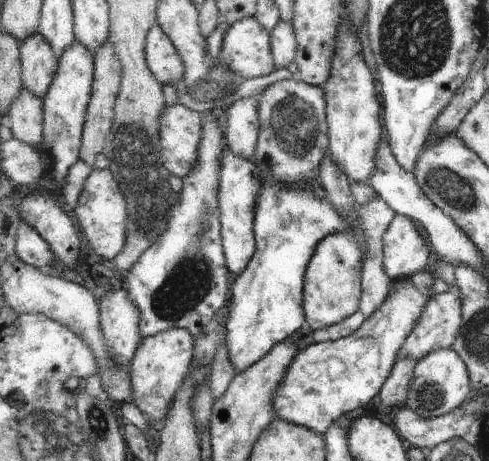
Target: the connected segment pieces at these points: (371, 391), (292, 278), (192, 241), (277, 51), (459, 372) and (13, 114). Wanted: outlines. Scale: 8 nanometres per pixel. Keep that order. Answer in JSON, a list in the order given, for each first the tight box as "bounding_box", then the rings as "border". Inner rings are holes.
[{"bounding_box":[272,265,435,435],"border":[[[431,265],[410,279],[391,281],[382,306],[366,317],[356,332],[299,350],[290,362],[284,380],[274,390],[272,408],[276,417],[323,435],[340,416],[366,406],[390,376],[402,344],[426,308],[426,302],[434,296],[434,275],[435,270]]]},{"bounding_box":[225,180,350,374],"border":[[[274,180],[262,181],[257,197],[257,251],[246,270],[235,277],[228,306],[230,316],[225,323],[228,360],[236,374],[248,370],[276,344],[302,328],[303,278],[309,260],[322,238],[348,227],[350,222],[336,212],[318,180],[288,186]]]},{"bounding_box":[127,108,228,339],"border":[[[214,108],[208,112],[201,114],[202,117],[202,139],[201,146],[198,148],[198,166],[194,168],[194,172],[184,179],[184,186],[179,194],[179,202],[174,204],[172,208],[172,218],[170,218],[170,226],[166,233],[154,244],[152,248],[149,248],[142,254],[142,258],[138,260],[138,264],[132,268],[130,274],[127,276],[128,292],[130,298],[134,300],[134,304],[141,309],[142,312],[142,334],[144,339],[148,336],[158,336],[162,332],[168,332],[168,330],[174,330],[176,328],[182,328],[189,330],[196,337],[203,331],[207,330],[209,325],[213,322],[214,316],[217,316],[218,308],[224,304],[224,296],[228,292],[228,265],[225,259],[224,242],[221,236],[221,208],[220,201],[218,200],[218,176],[221,175],[222,170],[222,150],[227,147],[226,143],[226,124],[228,124],[228,116],[226,116],[226,110],[220,108]]]},{"bounding_box":[269,20,297,69],"border":[[[280,20],[269,31],[269,34],[270,50],[272,50],[272,58],[274,58],[274,69],[286,68],[286,65],[294,60],[297,49],[296,34],[294,34],[292,22]]]},{"bounding_box":[406,348,470,418],"border":[[[438,348],[426,354],[414,367],[406,407],[420,418],[434,418],[458,408],[470,394],[467,366],[452,348]]]},{"bounding_box":[9,88,46,148],"border":[[[28,88],[10,108],[9,116],[15,138],[38,148],[44,140],[44,124],[46,124],[46,98],[32,94]]]}]

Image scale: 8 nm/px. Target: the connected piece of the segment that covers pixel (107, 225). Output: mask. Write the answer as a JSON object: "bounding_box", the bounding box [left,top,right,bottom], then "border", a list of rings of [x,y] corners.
{"bounding_box":[74,169,130,263],"border":[[[95,169],[88,178],[88,186],[80,198],[80,206],[74,210],[93,250],[103,259],[113,263],[128,246],[128,226],[130,226],[126,192],[122,190],[114,172],[110,169]]]}

